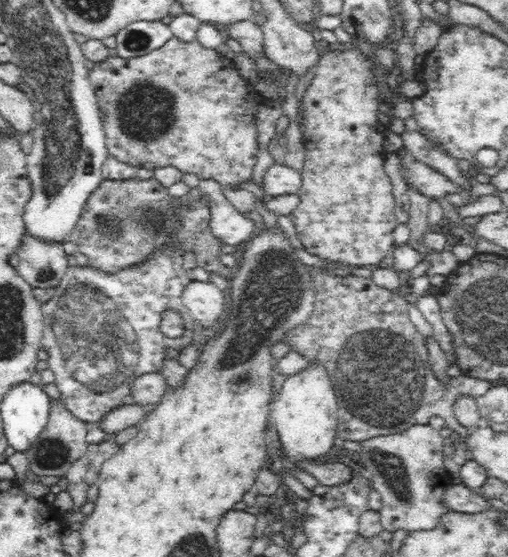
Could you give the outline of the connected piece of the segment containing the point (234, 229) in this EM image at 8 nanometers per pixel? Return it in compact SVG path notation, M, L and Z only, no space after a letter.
M200 179L197 188L203 196L209 197L211 208L211 233L215 233L227 245L241 245L253 239L260 225L241 215L225 198L222 185L213 179Z

